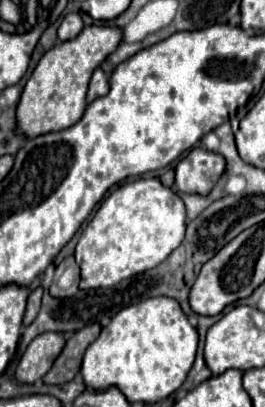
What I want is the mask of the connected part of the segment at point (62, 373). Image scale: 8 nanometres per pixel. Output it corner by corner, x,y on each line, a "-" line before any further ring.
92,323
82,327
80,331
76,331
64,345
62,353
58,355
58,359
54,361
52,369
44,375
44,383
50,385
58,385
58,383
68,383
72,381
82,367
82,357
86,347
100,335
100,323

